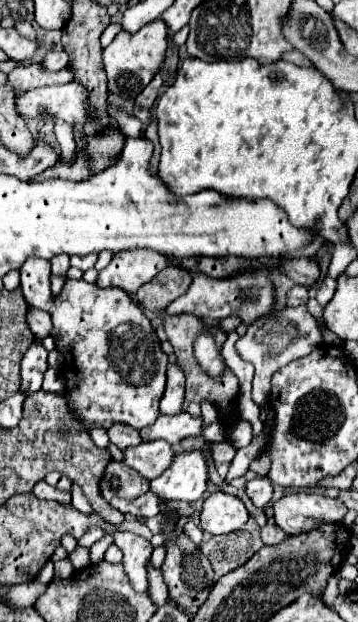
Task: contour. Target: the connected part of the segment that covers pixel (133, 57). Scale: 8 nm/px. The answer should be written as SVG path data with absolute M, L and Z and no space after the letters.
M161 19L147 23L137 33L121 31L109 47L103 49L103 65L107 73L107 89L113 95L119 95L123 99L135 99L153 79L153 75L161 69L161 63L165 59L167 51L167 27L161 23Z

